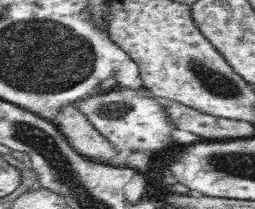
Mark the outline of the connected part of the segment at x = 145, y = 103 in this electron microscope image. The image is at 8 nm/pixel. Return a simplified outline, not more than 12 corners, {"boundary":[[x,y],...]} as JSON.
{"boundary":[[146,89],[72,102],[119,154],[156,154],[174,124]]}

